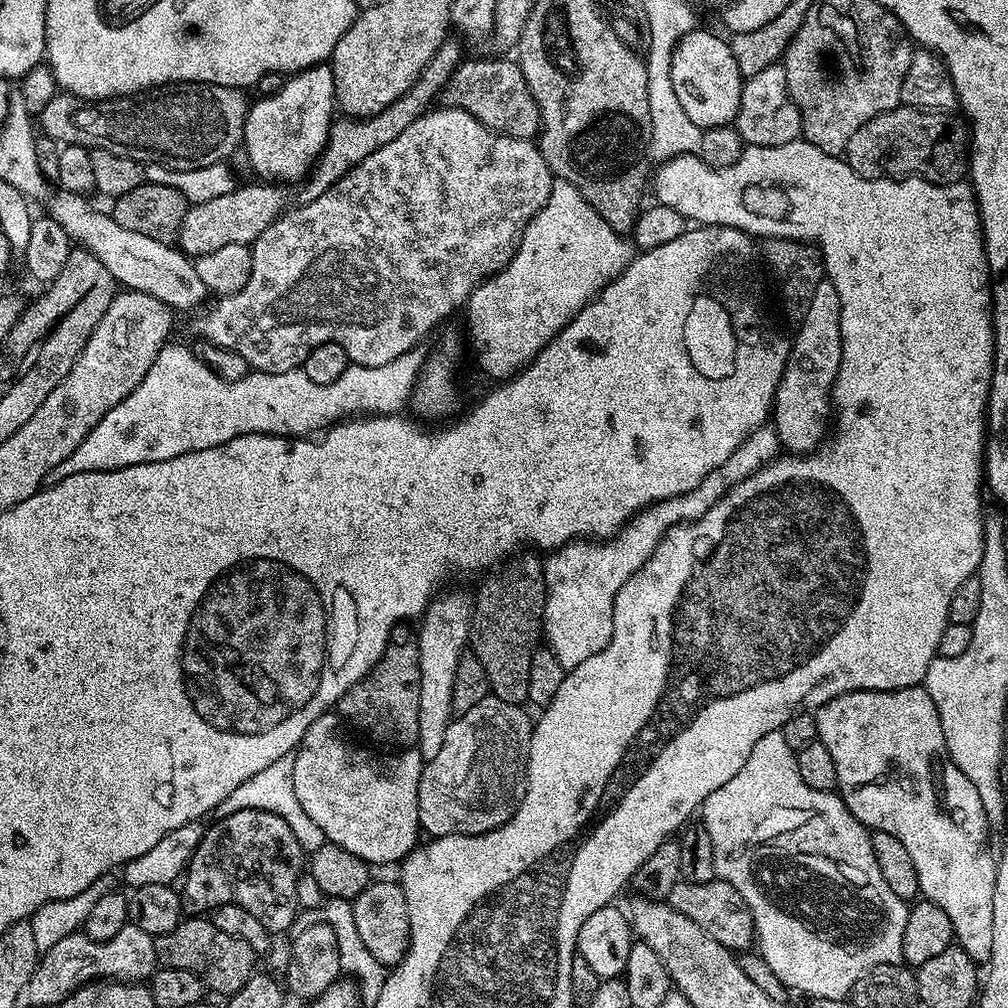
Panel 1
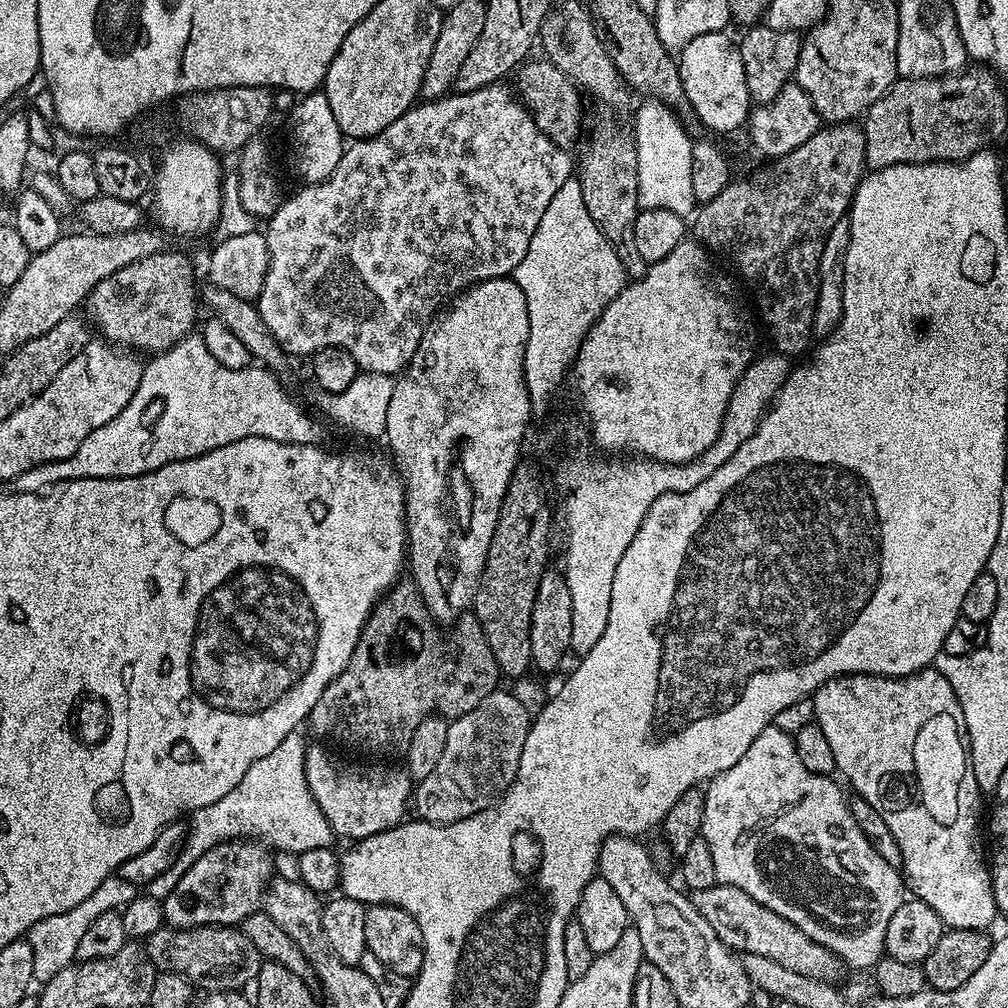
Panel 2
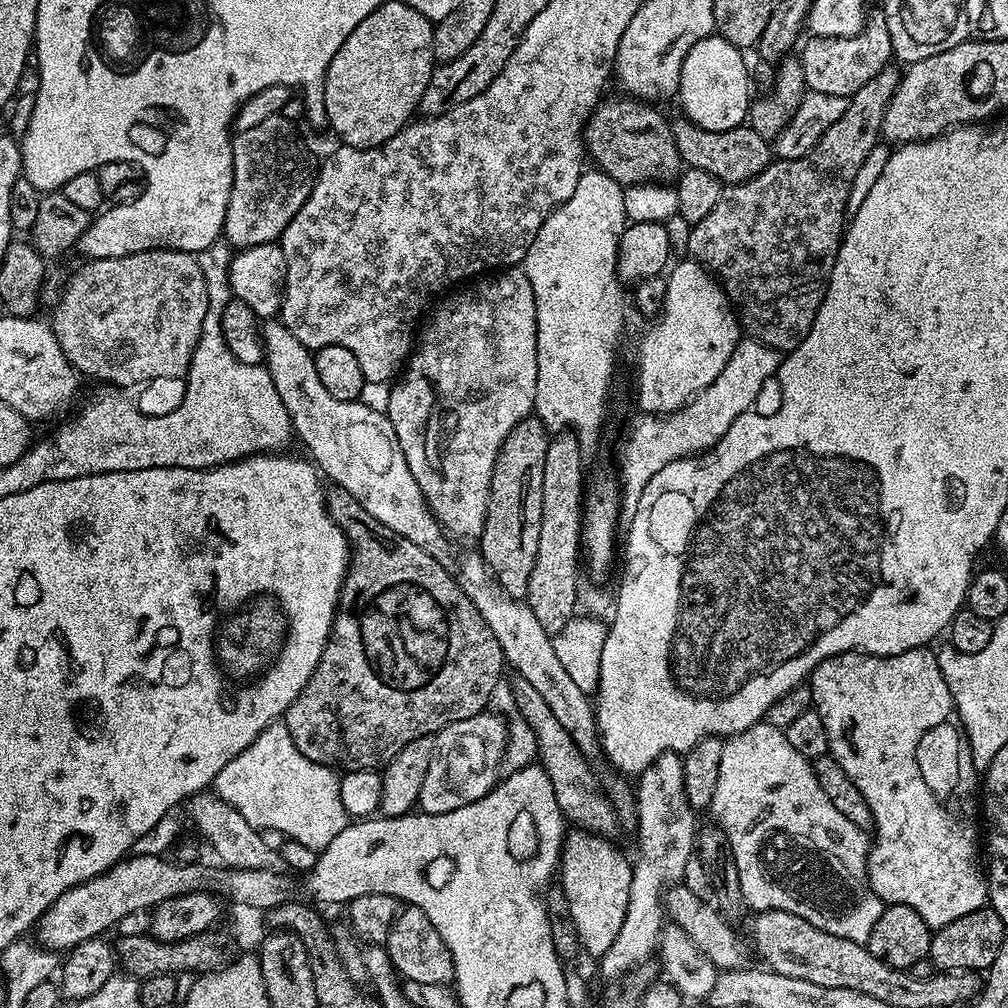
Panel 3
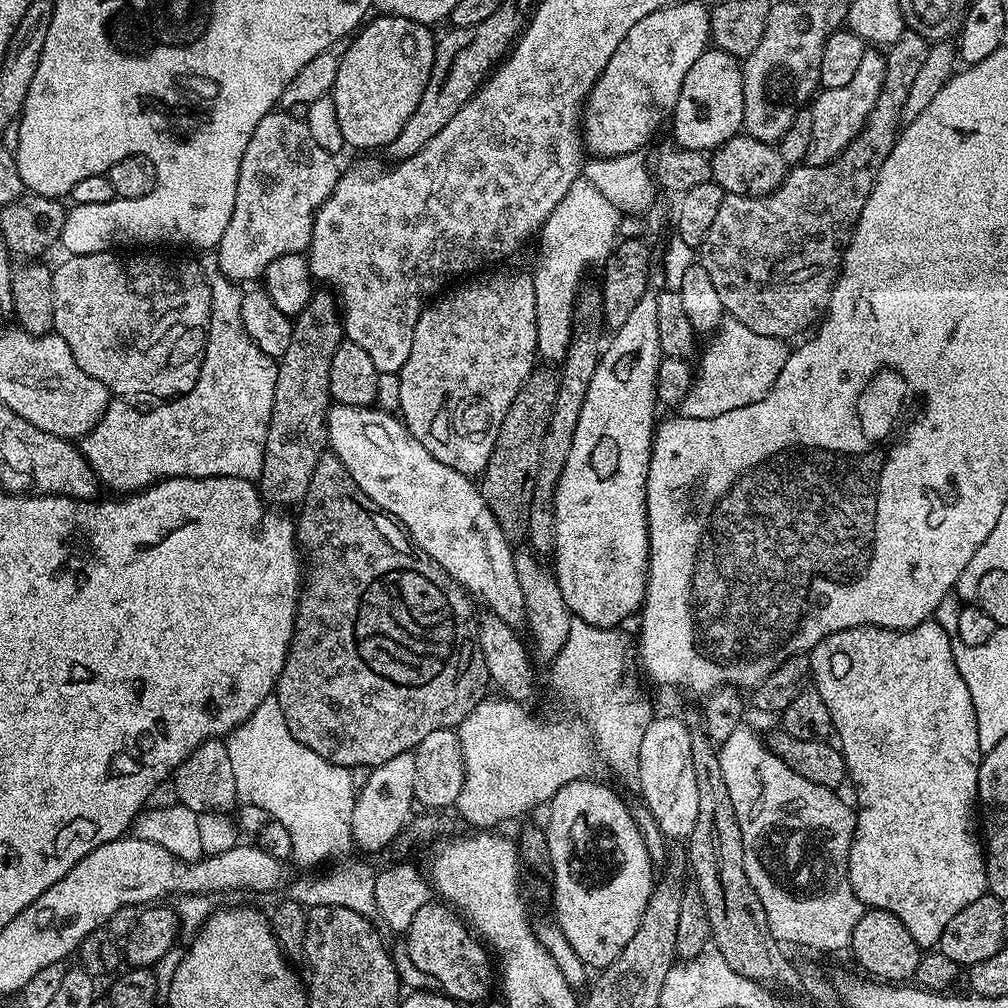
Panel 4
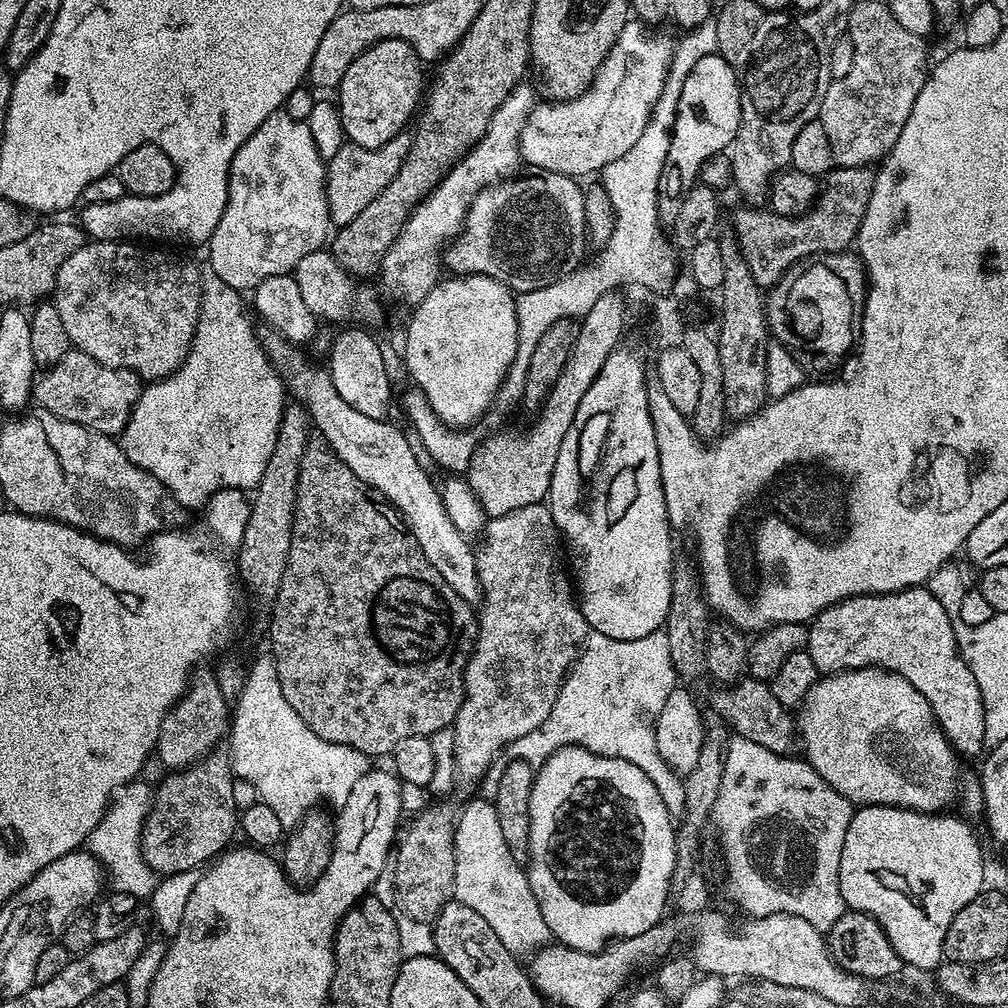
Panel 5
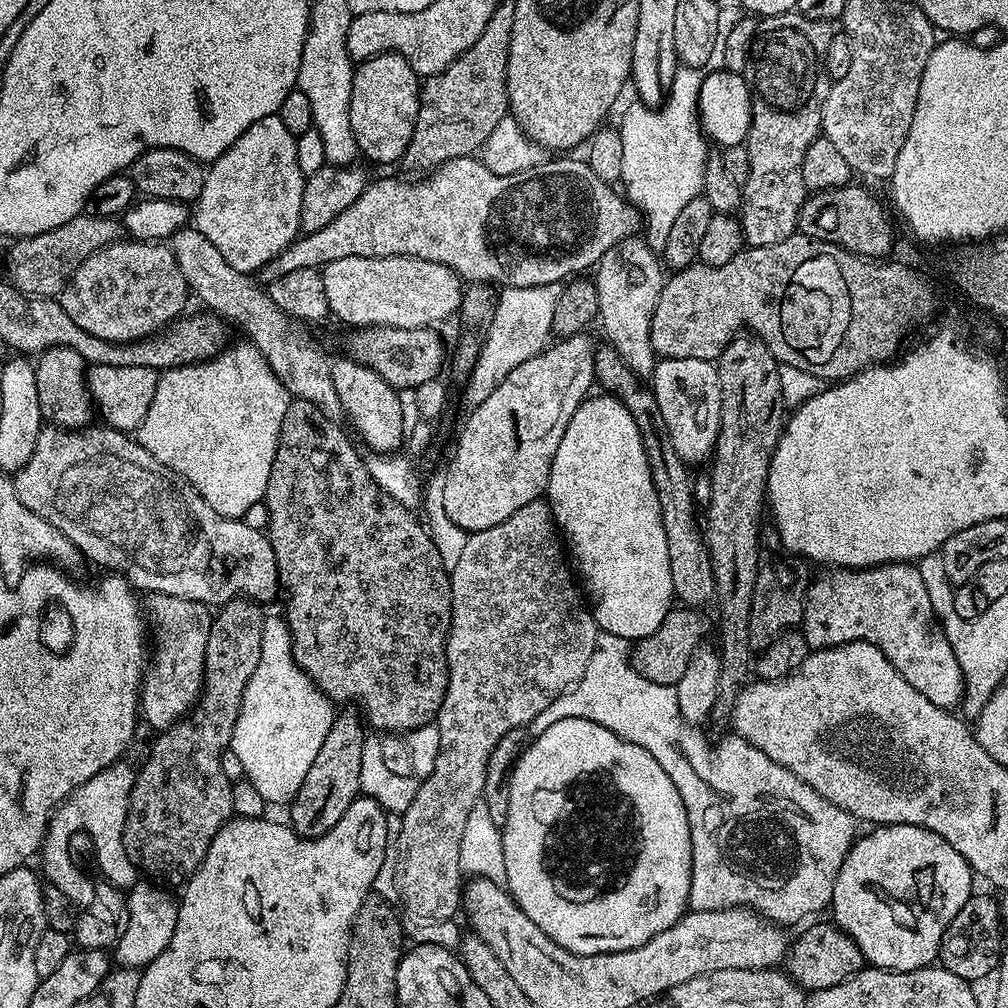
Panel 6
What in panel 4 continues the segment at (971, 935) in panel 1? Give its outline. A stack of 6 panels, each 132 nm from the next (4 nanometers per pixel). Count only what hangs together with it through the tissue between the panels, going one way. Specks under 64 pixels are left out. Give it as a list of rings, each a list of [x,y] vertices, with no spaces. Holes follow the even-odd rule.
[[[932,618],[923,620],[918,626],[903,630],[879,628],[867,624],[830,633],[826,638],[822,638],[822,642],[812,647],[808,656],[811,683],[816,683],[813,684],[815,692],[826,702],[826,710],[830,710],[834,736],[838,741],[840,753],[844,755],[847,779],[853,780],[857,788],[856,800],[854,799],[856,829],[848,859],[850,886],[854,894],[858,894],[858,898],[868,908],[881,908],[900,919],[902,926],[910,930],[911,937],[914,938],[914,942],[918,942],[921,950],[935,949],[942,938],[942,930],[946,930],[946,922],[950,922],[950,918],[954,918],[958,910],[970,906],[970,902],[978,902],[978,898],[982,898],[988,892],[988,879],[984,873],[986,852],[977,829],[976,832],[972,829],[975,824],[976,827],[978,824],[976,787],[982,759],[978,746],[978,722],[974,714],[974,702],[970,698],[970,690],[966,688],[962,674],[958,674],[958,666],[954,662],[952,641],[953,637],[948,631]]]

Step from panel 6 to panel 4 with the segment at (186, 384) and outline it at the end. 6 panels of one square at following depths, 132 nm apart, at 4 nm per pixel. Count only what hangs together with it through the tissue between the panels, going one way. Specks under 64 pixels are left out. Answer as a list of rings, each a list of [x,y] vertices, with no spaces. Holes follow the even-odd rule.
[[[214,254],[201,256],[204,257],[199,257],[198,263],[210,286],[210,326],[198,382],[185,396],[157,403],[160,405],[149,412],[131,408],[127,399],[113,399],[99,422],[79,441],[78,447],[88,460],[88,465],[95,470],[97,481],[117,488],[117,493],[131,494],[150,488],[160,480],[179,476],[229,476],[256,482],[262,474],[268,423],[274,410],[274,386],[278,382],[277,361],[270,354],[258,350],[250,334],[246,334],[246,326],[242,326],[244,292],[241,285],[235,280],[228,280],[226,274],[222,274],[220,263]]]

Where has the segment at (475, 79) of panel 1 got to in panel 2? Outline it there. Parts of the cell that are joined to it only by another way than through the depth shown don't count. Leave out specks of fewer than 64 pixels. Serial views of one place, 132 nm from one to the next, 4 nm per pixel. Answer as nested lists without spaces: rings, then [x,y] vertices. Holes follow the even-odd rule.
[[[529,58],[514,73],[514,92],[521,104],[528,109],[534,118],[538,130],[546,134],[559,148],[575,145],[582,136],[580,119],[584,116],[584,104],[580,101],[581,89],[558,66],[554,66],[547,58]]]

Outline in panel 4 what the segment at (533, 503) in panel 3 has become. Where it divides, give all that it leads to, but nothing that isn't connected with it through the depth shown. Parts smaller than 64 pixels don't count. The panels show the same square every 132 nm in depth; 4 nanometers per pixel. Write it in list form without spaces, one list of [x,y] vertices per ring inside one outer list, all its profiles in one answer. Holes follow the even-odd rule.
[[[543,366],[537,367],[530,378],[526,378],[522,390],[518,390],[518,398],[510,402],[506,418],[502,418],[494,450],[478,484],[486,506],[490,506],[498,526],[512,542],[523,541],[528,534],[530,502],[533,501],[535,479],[538,478],[542,440],[550,422],[550,414],[553,413],[554,402],[557,401],[559,380],[555,371],[551,372]]]

